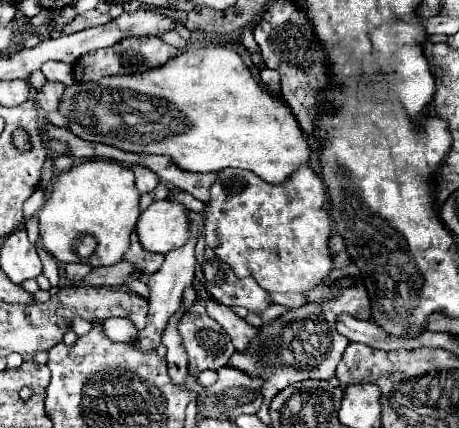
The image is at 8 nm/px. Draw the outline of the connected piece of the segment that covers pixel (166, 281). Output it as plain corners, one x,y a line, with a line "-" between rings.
189,211
189,217
191,217
191,233
193,237
187,241
187,245
183,245
181,249
175,249
175,251
169,251
165,255
165,261
163,265
159,267
159,271
155,271
153,275
149,275
147,285
149,285
149,291
151,291
151,297
149,297
149,315
147,315
147,325
143,331
137,333
137,339
133,341
133,345
137,345
143,353
149,353
149,351
155,351
161,343
161,333
163,329
167,327
167,321
169,317
179,309
181,305
181,297
183,297
183,289
191,285
193,281
193,273
195,273
195,243
197,243
197,237
199,237
199,225
203,223
203,215
201,213
193,213

